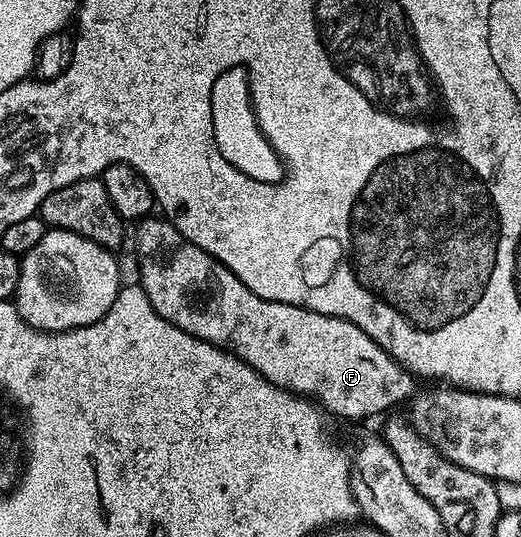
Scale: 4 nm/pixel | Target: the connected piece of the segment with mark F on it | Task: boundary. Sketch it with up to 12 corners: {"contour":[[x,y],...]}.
{"contour":[[164,217],[137,228],[159,316],[341,418],[418,379],[363,328],[261,298]]}

